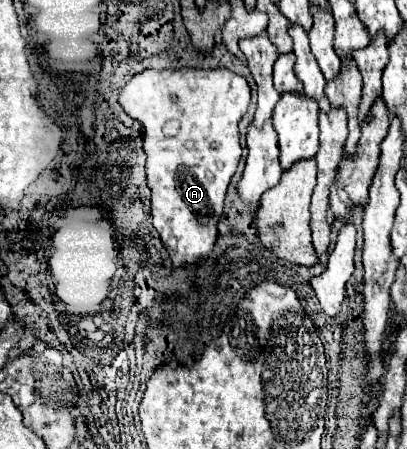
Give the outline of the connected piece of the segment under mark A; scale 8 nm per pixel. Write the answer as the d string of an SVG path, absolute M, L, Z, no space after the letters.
M143 69L133 75L119 95L123 111L141 123L143 151L147 155L145 171L151 189L151 217L175 267L199 261L213 251L217 239L217 221L223 213L227 187L241 159L239 121L247 113L251 89L245 77L229 69Z

